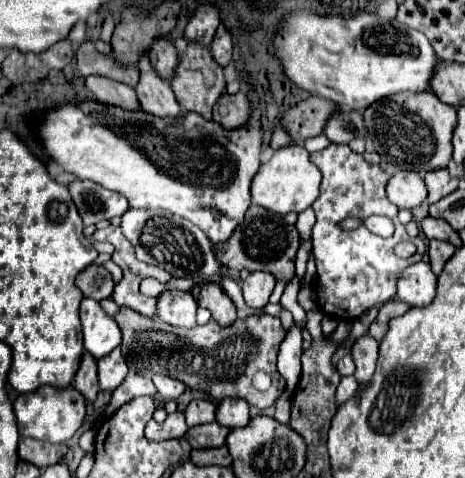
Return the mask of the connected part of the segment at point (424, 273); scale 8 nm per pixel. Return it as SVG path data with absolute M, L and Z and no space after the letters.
M416 262L396 282L398 298L410 306L428 306L436 296L436 276L428 262Z

